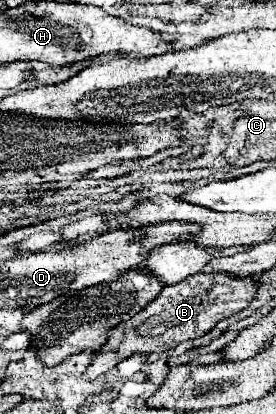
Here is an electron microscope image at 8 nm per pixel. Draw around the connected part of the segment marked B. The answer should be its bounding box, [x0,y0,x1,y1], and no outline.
[84,272,258,380]

